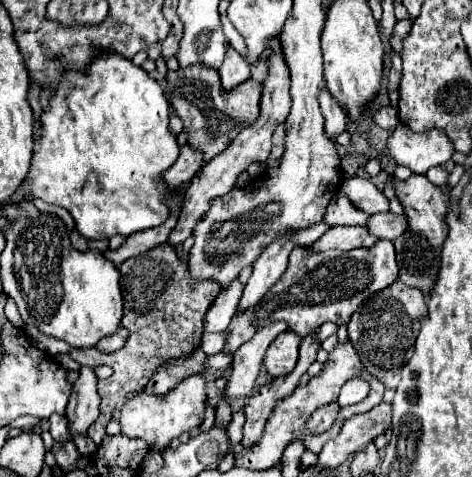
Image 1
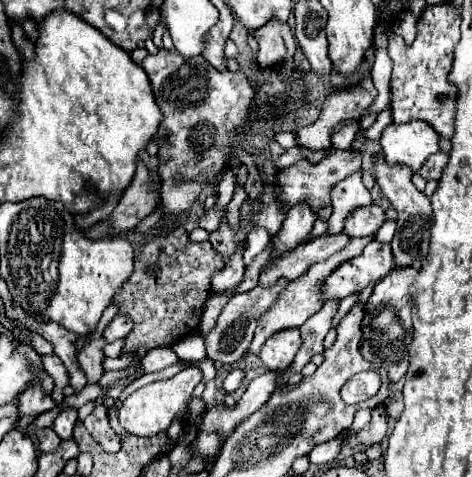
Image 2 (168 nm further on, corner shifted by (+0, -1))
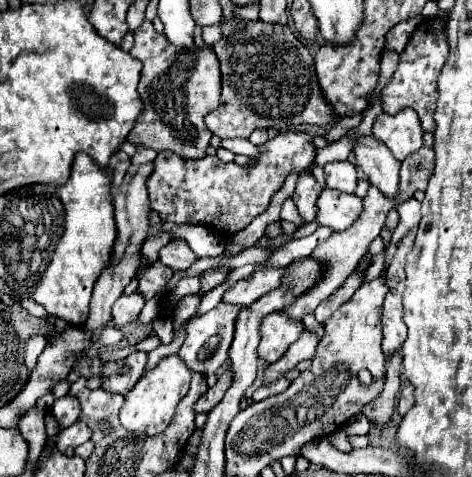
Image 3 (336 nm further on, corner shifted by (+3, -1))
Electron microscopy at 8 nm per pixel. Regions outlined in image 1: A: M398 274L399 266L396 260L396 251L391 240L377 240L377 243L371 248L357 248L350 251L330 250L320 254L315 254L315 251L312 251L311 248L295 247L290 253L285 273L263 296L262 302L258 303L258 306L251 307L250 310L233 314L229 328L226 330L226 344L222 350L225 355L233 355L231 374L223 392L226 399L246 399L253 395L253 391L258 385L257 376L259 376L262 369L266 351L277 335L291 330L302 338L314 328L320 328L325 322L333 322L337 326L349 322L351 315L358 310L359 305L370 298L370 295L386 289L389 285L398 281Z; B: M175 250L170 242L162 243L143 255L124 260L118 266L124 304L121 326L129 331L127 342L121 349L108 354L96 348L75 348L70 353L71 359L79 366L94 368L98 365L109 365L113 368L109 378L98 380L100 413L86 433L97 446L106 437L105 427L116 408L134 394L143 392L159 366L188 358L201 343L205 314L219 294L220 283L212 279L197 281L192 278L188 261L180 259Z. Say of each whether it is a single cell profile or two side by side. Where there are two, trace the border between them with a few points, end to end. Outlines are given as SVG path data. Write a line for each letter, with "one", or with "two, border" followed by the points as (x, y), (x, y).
A: two, border (288, 329), (283, 320), (269, 322), (243, 342), (232, 354)
B: one

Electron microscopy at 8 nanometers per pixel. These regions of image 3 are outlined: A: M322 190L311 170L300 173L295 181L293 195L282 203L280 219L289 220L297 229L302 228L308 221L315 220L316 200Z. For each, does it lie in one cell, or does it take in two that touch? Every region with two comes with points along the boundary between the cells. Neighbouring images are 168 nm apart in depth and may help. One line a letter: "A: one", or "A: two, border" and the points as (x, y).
A: two, border (290, 196), (297, 212), (307, 221)

